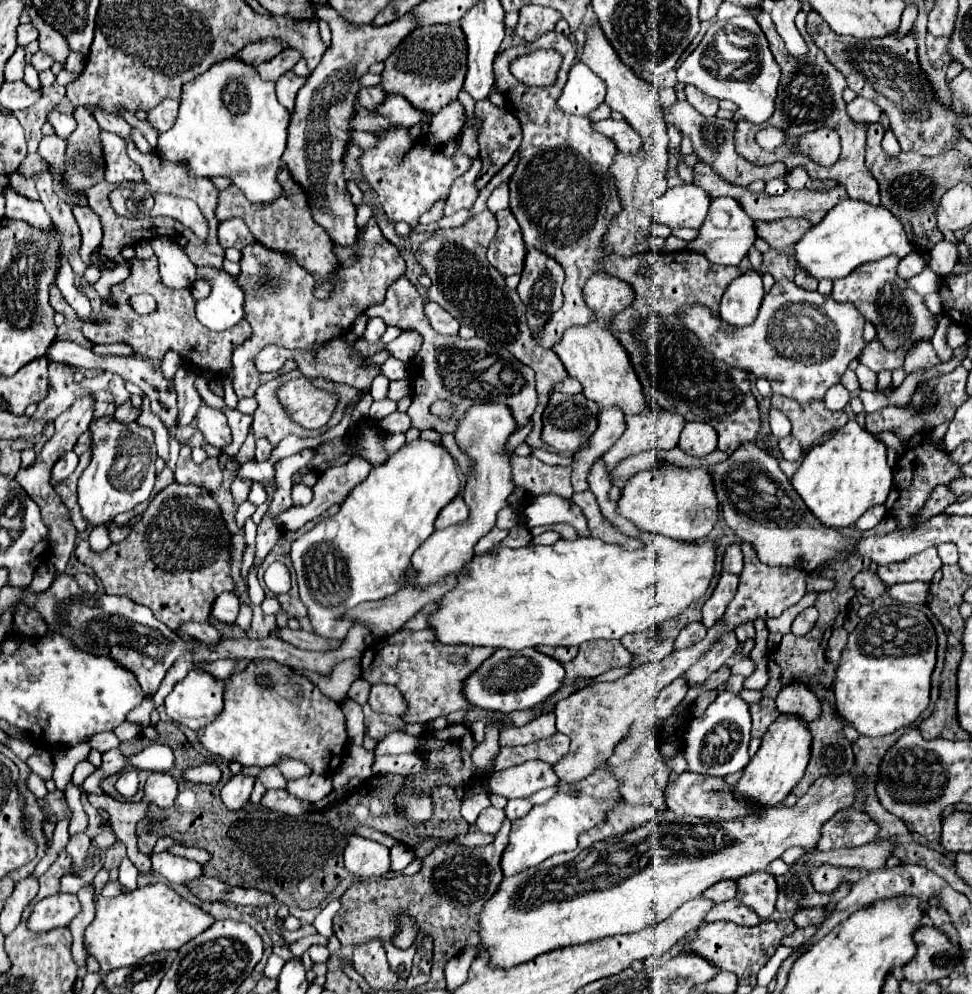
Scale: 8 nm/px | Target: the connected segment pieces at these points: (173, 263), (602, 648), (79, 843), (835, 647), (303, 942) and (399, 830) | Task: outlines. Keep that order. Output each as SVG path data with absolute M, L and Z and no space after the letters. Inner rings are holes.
M154 238L150 244L160 262L160 276L164 286L180 290L190 288L192 282L198 280L196 266L172 238Z
M592 640L588 644L580 644L578 656L564 664L564 686L580 678L596 678L598 674L604 674L612 668L628 666L630 660L632 654L628 654L620 640Z
M76 834L70 838L66 850L72 856L72 868L70 874L76 874L78 868L84 868L84 860L88 858L88 850L90 850L90 838L86 834Z
M836 628L830 636L830 642L828 642L828 660L832 664L838 664L840 660L840 652L844 650L846 646L846 638L848 638L848 632L844 628Z
M320 934L307 936L290 944L289 950L294 957L300 958L314 944L327 946L328 939Z
M158 722L158 738L148 740L144 736L136 736L128 742L120 744L122 754L134 756L150 744L164 744L170 746L176 754L174 768L170 774L176 778L178 788L192 790L196 796L196 806L172 806L172 808L158 808L154 814L154 804L148 806L146 818L162 818L164 822L158 826L156 834L142 834L142 836L168 836L178 840L182 846L196 846L204 848L210 854L210 860L202 866L206 876L214 876L230 886L242 888L258 888L262 892L272 894L278 902L286 906L298 906L302 910L316 908L338 884L348 876L348 870L342 864L342 852L346 844L346 836L358 826L366 824L372 826L398 842L406 844L410 850L416 850L418 838L440 838L440 840L454 840L460 834L468 832L468 822L460 816L460 800L450 786L434 788L436 798L436 814L430 822L422 826L408 826L404 818L396 816L392 798L400 792L404 784L404 776L400 774L384 774L372 776L366 780L340 808L332 808L326 812L312 810L300 816L286 816L264 808L262 804L246 804L244 808L230 812L224 808L220 798L222 786L230 780L230 770L222 764L222 778L218 784L192 784L184 780L182 772L190 766L198 766L210 762L208 758L200 756L192 746L188 746L186 736L176 728L172 722ZM196 754L196 756L194 756ZM370 798L378 798L382 802L382 814L374 816L370 810ZM186 808L186 810L184 810Z

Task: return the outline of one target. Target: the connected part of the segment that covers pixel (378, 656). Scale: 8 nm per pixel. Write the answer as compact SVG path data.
M400 630L392 636L380 640L380 644L368 648L362 656L362 678L370 684L384 682L396 686L408 710L404 712L404 724L430 722L438 716L448 716L450 712L470 708L462 696L462 682L470 672L474 672L494 648L470 648L470 646L444 646L436 640L432 630Z

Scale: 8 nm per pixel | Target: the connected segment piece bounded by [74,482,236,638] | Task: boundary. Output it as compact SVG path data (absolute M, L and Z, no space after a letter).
M174 482L158 492L126 540L110 544L104 552L92 552L88 540L82 540L74 554L96 572L106 594L128 596L136 604L148 606L180 638L184 638L180 630L184 622L206 622L216 596L236 588L230 576L230 532L220 506L210 492L194 488L194 484Z

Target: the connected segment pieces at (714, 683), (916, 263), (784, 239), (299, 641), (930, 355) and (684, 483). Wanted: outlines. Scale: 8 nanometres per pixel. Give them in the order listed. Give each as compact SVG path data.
M722 666L722 668L716 670L714 674L710 674L710 678L704 682L704 686L706 686L706 688L718 688L718 686L722 686L722 684L728 680L728 676L730 676L730 668Z
M912 252L912 254L908 254L906 258L902 258L902 260L900 260L898 274L900 274L904 280L908 280L908 278L912 278L912 276L920 274L924 268L926 268L924 258L920 258L920 254L918 254L918 252Z
M784 218L784 220L772 220L772 222L758 220L756 236L766 240L770 248L784 250L786 246L794 246L808 228L810 224L804 218Z
M288 626L278 628L276 636L288 644L294 644L296 648L302 648L302 650L336 650L338 648L336 642L328 642L328 640L320 638L318 634L310 634L304 630L290 630Z
M918 342L906 354L904 370L906 370L906 374L912 374L916 370L928 370L928 368L934 368L938 364L940 364L940 358L938 358L936 350L932 348L932 344L930 342Z
M646 470L632 476L622 488L616 512L634 522L642 532L662 534L680 542L700 542L718 520L718 500L710 472L698 470Z

